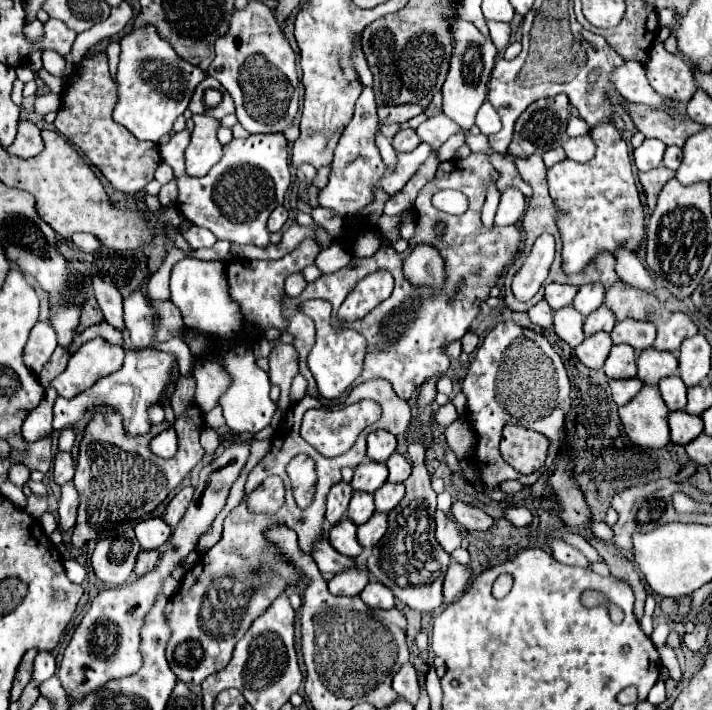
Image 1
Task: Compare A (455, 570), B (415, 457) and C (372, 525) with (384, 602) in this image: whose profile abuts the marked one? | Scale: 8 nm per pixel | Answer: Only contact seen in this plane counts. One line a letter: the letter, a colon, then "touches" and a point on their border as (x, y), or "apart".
A: apart
B: touches (384, 585)
C: apart

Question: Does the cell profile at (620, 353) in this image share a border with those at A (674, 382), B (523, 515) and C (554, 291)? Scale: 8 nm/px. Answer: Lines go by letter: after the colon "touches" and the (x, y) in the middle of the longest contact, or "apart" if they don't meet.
A: apart
B: apart
C: apart

